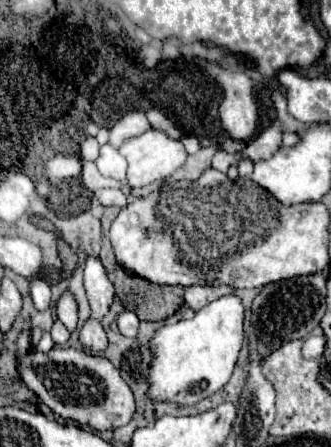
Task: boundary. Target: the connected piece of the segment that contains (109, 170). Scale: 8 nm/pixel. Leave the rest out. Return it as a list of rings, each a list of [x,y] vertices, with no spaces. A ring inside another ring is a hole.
[[[111,144],[101,146],[101,154],[95,164],[97,164],[99,172],[107,178],[125,180],[125,176],[127,176],[127,160]]]

